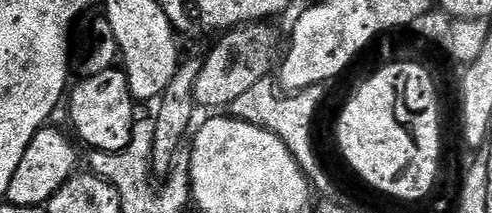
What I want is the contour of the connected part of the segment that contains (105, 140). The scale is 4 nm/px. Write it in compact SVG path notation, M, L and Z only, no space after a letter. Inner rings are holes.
M112 69L90 75L88 79L79 79L76 84L76 87L74 84L70 88L69 103L71 99L71 123L79 134L78 142L84 148L87 146L91 151L104 151L107 155L125 149L125 145L129 145L129 137L133 137L137 122L137 103L131 98L126 74L122 70Z

